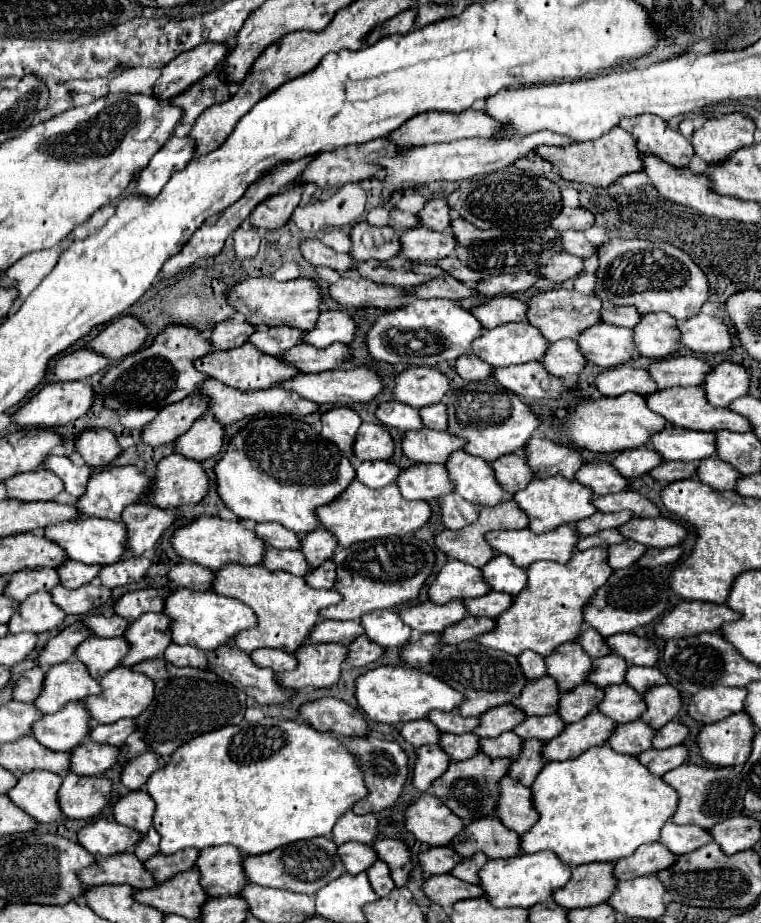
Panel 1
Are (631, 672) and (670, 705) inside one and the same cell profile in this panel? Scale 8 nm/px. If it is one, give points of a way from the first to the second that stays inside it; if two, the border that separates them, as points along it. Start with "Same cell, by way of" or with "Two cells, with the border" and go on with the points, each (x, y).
Two cells, with the border (642, 694), (644, 694), (649, 688), (652, 688), (653, 686), (665, 685), (669, 683)

